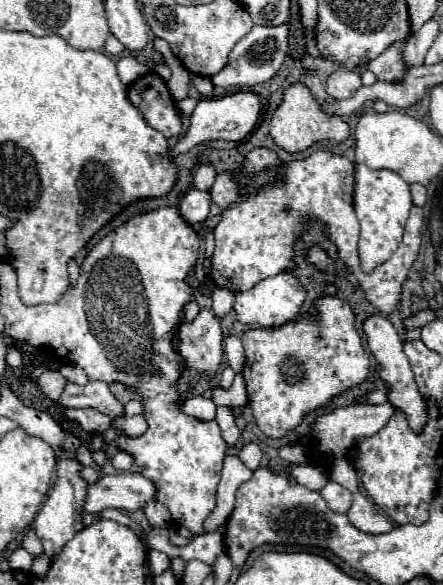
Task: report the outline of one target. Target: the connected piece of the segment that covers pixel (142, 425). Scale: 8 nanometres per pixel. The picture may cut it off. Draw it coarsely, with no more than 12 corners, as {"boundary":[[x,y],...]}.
{"boundary":[[145,416],[113,420],[113,426],[129,436],[141,436],[147,430]]}

